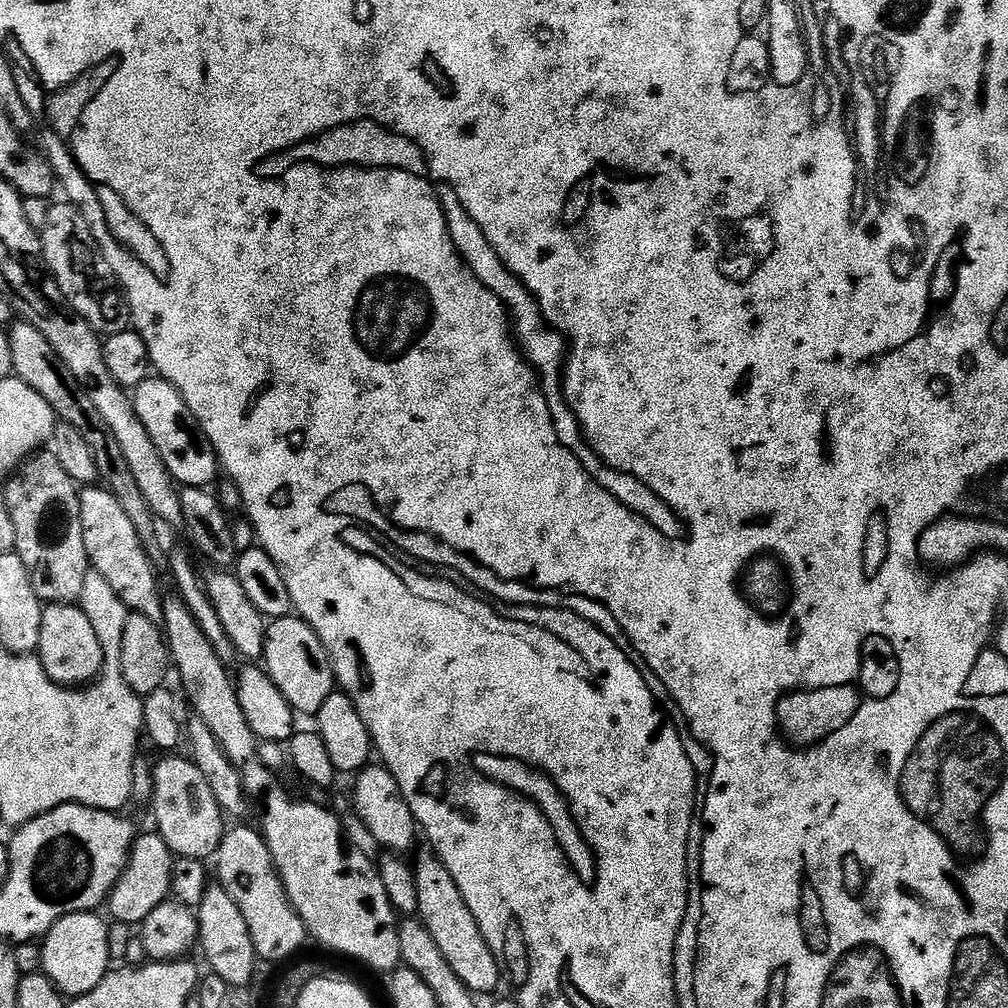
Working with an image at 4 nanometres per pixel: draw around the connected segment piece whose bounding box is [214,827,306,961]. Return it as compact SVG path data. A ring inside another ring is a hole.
M229 827L220 840L214 863L220 875L217 876L218 883L224 887L226 894L230 894L230 898L234 898L238 910L242 910L242 918L246 918L257 957L261 961L284 960L294 955L306 941L306 929L286 894L268 843L259 831L255 827Z

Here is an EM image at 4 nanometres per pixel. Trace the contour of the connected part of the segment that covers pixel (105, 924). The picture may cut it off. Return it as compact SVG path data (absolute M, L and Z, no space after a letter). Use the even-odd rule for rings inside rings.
M75 912L62 918L43 937L40 949L42 971L54 981L65 997L85 996L110 971L108 954L109 921L96 912ZM109 964L109 965L108 965Z

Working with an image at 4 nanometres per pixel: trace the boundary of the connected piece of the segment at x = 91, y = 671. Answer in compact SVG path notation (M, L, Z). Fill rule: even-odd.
M48 604L45 607L38 655L48 677L65 686L87 686L104 669L102 642L98 642L90 618L86 618L76 604Z

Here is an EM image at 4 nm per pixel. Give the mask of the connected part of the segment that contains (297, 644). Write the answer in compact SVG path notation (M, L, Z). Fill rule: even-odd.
M293 614L271 621L264 643L262 667L269 678L282 690L292 711L315 717L322 704L337 687L336 675L332 673L332 663L328 651L322 646L318 634L299 616Z

